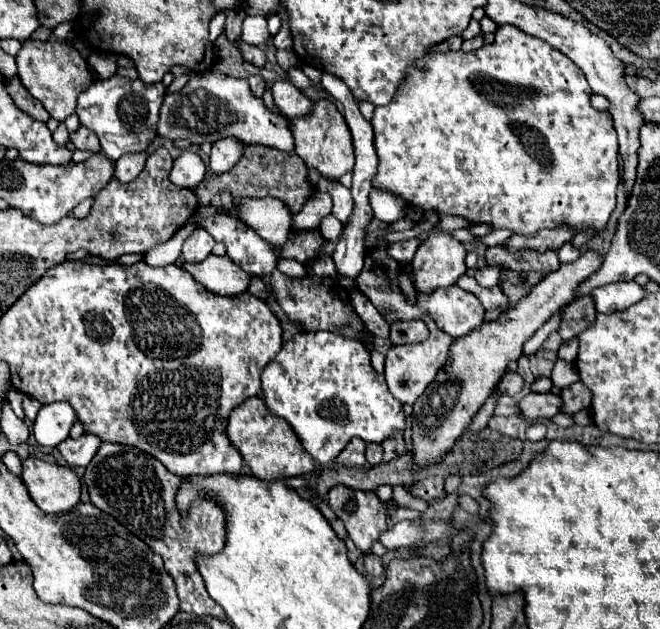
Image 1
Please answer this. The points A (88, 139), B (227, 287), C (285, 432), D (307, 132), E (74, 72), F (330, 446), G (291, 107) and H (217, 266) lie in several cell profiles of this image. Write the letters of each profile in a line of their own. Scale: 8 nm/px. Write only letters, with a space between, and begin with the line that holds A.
A
B H
C
D
E
F
G

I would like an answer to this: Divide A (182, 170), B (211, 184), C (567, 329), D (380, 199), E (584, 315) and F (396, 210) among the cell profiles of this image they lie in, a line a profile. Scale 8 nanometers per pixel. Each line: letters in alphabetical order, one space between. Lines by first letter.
A
B
C E
D F

